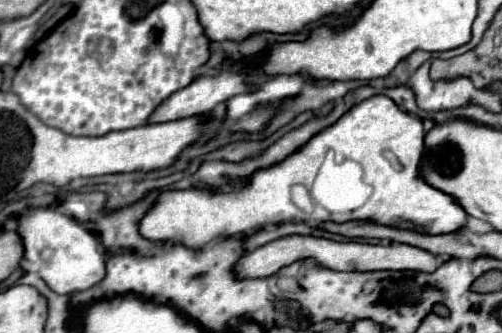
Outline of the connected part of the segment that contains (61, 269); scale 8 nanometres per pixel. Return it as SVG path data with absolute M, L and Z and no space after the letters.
M34 208L18 218L18 230L24 238L24 258L40 266L38 274L56 294L82 292L104 280L108 250L102 246L100 236L84 224L52 208Z

